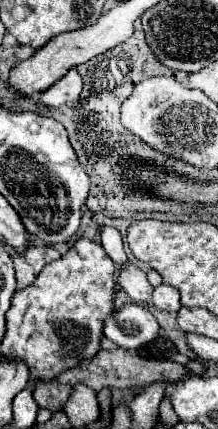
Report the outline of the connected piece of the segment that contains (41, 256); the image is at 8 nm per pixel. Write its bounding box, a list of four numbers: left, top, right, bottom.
[22,245,60,275]

